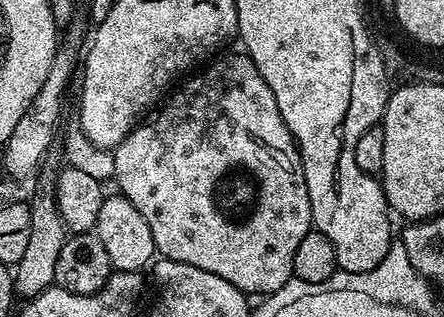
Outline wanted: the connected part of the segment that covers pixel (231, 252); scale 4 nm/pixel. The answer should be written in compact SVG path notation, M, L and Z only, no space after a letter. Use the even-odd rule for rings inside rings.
M225 55L218 57L223 59L215 58L211 67L203 66L199 75L191 74L191 79L179 91L171 90L170 100L168 95L149 118L139 122L118 142L118 146L112 151L115 159L114 178L120 183L123 197L132 201L132 205L136 205L136 210L140 212L140 217L148 221L148 229L152 229L154 250L161 258L184 261L184 265L196 265L196 269L216 273L216 277L224 277L224 281L236 285L236 289L244 293L264 293L268 296L279 291L293 276L296 248L312 229L312 205L308 201L308 185L304 181L298 145L294 142L288 125L284 125L284 117L280 117L280 109L276 105L276 97L272 97L272 89L268 89L268 81L260 77L260 69L256 69L249 55Z

